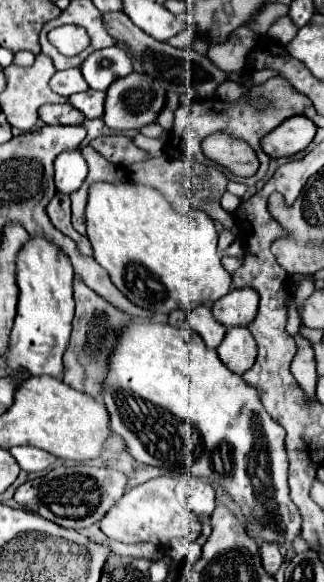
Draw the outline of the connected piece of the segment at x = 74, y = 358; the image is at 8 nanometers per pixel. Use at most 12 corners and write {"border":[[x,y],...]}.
{"border":[[73,279],[63,381],[99,401],[115,333],[131,317]]}

